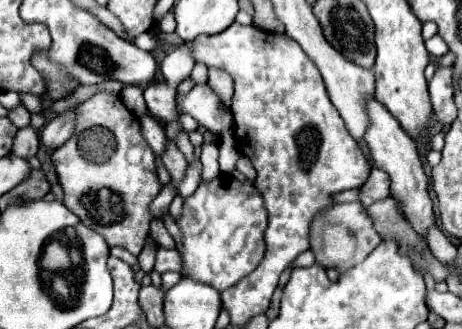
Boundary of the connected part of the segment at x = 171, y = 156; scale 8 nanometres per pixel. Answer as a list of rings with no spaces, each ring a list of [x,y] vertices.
[[[168,141],[168,149],[166,149],[166,153],[162,155],[162,161],[164,161],[166,169],[168,169],[170,175],[172,175],[172,185],[178,187],[178,185],[182,183],[182,179],[184,179],[184,173],[186,173],[188,163],[186,163],[182,151],[180,151],[172,141]]]

